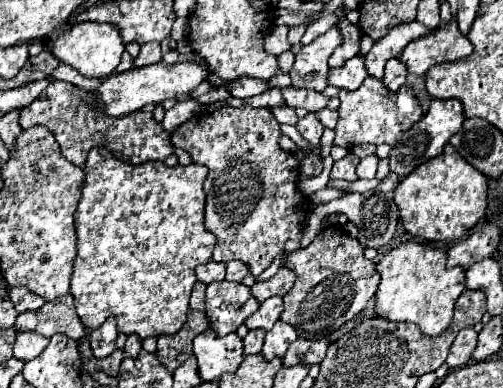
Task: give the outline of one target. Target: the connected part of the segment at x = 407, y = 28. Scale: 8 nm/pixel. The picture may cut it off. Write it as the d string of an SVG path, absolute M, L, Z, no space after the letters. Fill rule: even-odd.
M405 22L401 26L391 28L387 36L383 36L379 42L373 44L371 52L365 56L365 68L369 68L369 76L381 78L385 62L391 58L397 58L399 52L419 36L425 36L429 30L425 30L419 22Z

